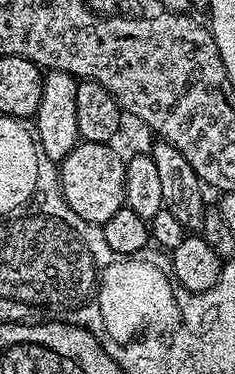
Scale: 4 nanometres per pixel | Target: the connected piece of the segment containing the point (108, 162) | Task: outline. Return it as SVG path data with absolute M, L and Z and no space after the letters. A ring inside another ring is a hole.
M80 142L76 147L60 161L58 170L58 181L62 183L62 193L84 218L84 222L92 222L101 226L116 214L116 210L124 207L126 199L124 198L124 178L126 177L126 166L120 158L113 153L109 144L87 144Z

